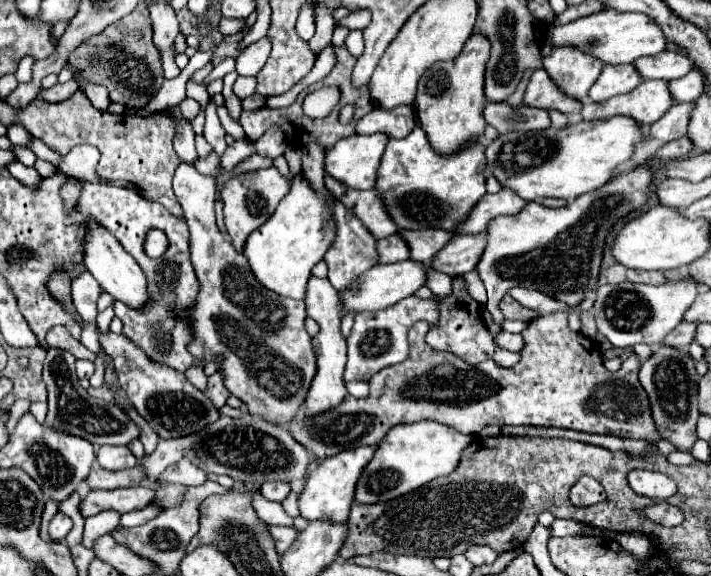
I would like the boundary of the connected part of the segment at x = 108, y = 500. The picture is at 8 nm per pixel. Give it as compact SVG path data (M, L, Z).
M135 486L135 488L119 488L119 490L95 490L89 492L81 504L79 512L83 518L95 516L103 510L117 510L119 514L141 510L151 504L155 498L155 490L151 486Z

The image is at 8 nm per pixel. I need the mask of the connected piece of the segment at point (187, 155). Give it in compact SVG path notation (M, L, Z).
M167 106L165 112L177 122L175 124L175 140L173 140L175 152L179 154L179 158L183 162L193 164L197 158L197 152L195 152L195 132L191 128L191 122L183 118L179 106Z

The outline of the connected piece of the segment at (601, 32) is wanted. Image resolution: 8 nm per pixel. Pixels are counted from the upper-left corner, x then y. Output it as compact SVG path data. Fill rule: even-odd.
M601 10L591 16L579 18L575 22L553 26L553 30L549 30L547 34L547 42L553 48L575 46L581 52L587 52L587 54L591 52L603 64L627 64L641 56L659 54L667 46L663 32L649 16L635 14L635 12L613 12L613 10Z

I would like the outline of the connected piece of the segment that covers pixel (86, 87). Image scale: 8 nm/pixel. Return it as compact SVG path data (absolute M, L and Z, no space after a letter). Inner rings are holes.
M79 84L79 88L87 94L87 98L91 100L91 104L97 108L97 110L107 110L109 108L109 104L111 104L111 100L109 100L109 93L103 86L97 86L97 84Z

